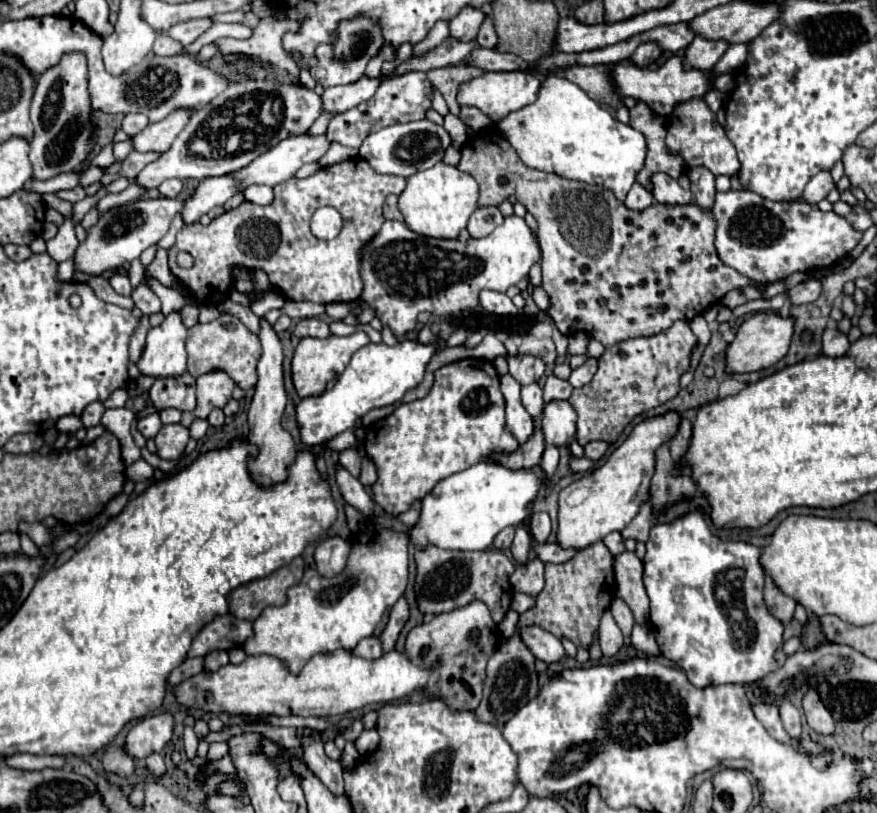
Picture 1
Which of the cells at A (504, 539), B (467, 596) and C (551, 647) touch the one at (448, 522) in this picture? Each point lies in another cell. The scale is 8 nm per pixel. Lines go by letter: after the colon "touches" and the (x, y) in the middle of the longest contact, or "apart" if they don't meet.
A: touches (500, 531)
B: touches (453, 549)
C: apart

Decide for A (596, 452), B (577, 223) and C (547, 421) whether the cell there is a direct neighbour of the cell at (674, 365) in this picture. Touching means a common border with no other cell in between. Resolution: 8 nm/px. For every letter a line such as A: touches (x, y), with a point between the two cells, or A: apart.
A: touches (597, 439)
B: touches (647, 336)
C: touches (577, 417)

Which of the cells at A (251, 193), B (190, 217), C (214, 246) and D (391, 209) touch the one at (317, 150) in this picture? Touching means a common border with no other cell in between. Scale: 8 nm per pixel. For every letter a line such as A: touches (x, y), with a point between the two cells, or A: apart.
A: touches (258, 183)
B: touches (237, 178)
C: touches (284, 180)
D: apart

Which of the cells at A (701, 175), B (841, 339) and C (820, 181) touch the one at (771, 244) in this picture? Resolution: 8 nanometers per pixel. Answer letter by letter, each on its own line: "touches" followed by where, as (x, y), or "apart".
A: touches (714, 200)
B: apart
C: touches (809, 202)

